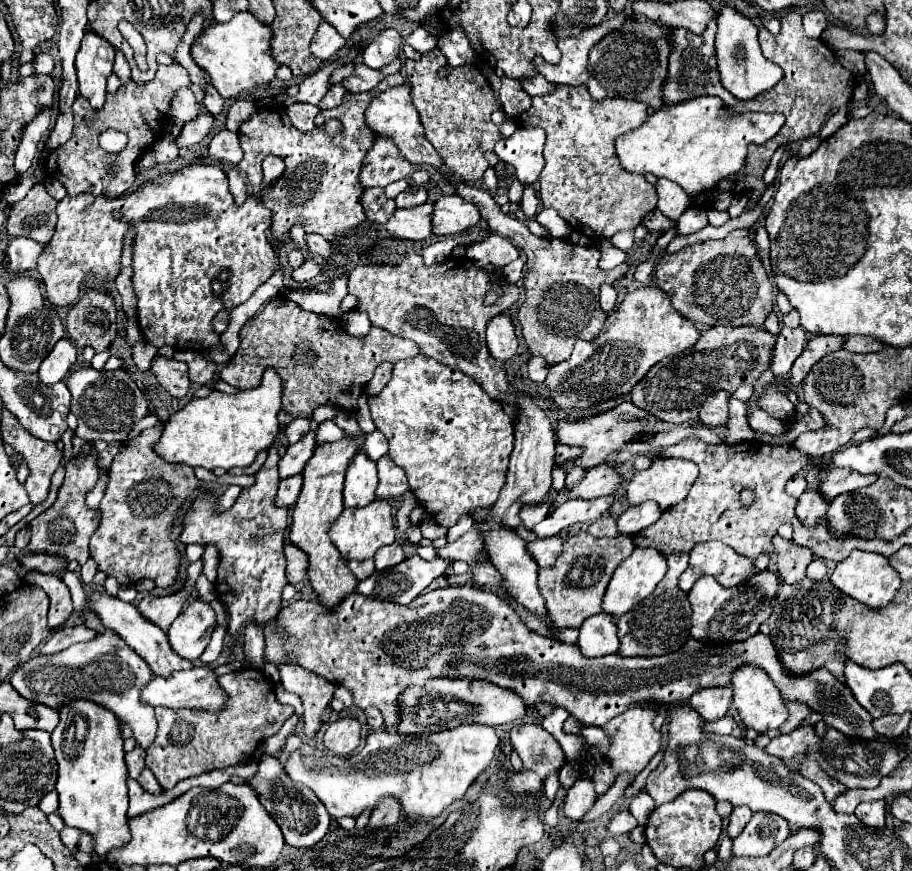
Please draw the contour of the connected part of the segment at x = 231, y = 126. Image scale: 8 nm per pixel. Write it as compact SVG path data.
M236 100L236 102L230 106L228 116L226 116L226 120L224 120L226 130L238 132L240 124L242 124L246 118L250 118L250 114L252 114L254 110L256 110L256 106L250 104L250 100Z

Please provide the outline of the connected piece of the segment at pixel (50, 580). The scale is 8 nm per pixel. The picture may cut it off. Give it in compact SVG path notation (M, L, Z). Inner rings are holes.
M30 570L24 576L24 582L40 586L48 598L50 598L50 612L48 612L48 628L56 630L58 626L62 626L70 614L72 614L72 598L70 598L70 590L68 586L52 574L42 574L38 570Z

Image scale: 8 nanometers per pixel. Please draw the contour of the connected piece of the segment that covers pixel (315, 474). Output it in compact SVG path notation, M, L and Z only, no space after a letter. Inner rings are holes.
M344 436L338 442L324 442L316 446L314 456L308 460L302 476L304 486L300 492L298 502L292 510L292 528L290 528L290 542L296 544L300 550L304 550L310 558L308 566L308 578L312 582L312 588L318 592L320 602L330 608L336 606L346 594L356 590L356 576L348 570L348 560L342 558L342 554L336 550L332 540L328 538L330 526L338 520L338 516L344 510L342 504L342 488L344 488L344 476L348 470L348 464L358 454L358 440L352 436Z

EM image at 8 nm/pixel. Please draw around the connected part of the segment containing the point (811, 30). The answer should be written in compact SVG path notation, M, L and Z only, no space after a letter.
M810 10L804 14L804 32L808 38L820 38L820 34L824 32L826 24L828 24L828 16L824 10Z

